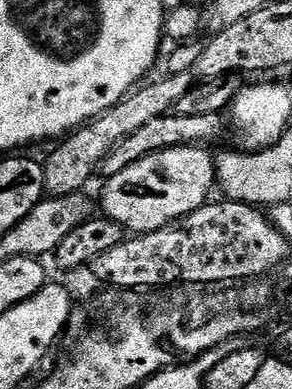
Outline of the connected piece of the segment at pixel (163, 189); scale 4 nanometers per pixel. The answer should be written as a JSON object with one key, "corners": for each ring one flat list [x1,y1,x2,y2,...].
{"corners":[[178,146,129,164,125,172,117,172,102,183,102,213,132,235,160,230,192,214,208,201,207,189,217,182,215,162,205,151,203,146]]}

